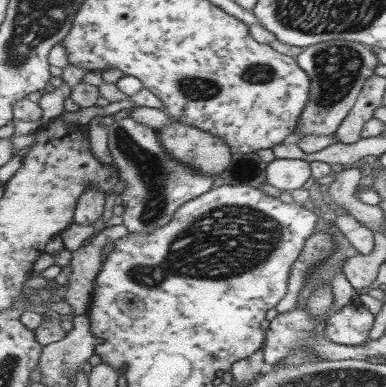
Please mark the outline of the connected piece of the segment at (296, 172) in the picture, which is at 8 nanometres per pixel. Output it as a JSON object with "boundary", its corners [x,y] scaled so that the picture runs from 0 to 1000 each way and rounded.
{"boundary":[[[715,408],[697,421],[692,473],[754,496],[782,488],[808,457],[808,426],[788,411]]]}

